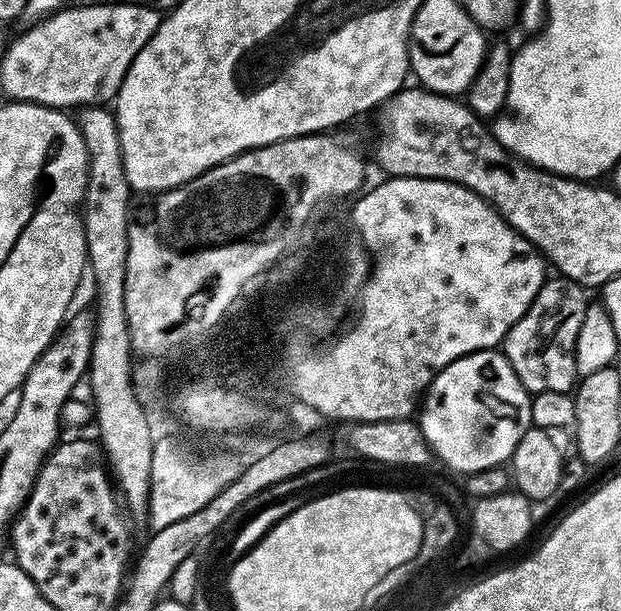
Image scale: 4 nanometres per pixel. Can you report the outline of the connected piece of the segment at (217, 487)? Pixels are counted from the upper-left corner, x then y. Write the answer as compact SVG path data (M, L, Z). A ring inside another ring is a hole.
M158 436L152 447L147 521L150 521L154 532L203 509L217 493L221 493L221 489L227 488L240 476L245 466L244 460L233 453L217 451L199 455L173 437Z

